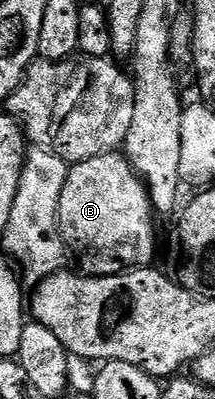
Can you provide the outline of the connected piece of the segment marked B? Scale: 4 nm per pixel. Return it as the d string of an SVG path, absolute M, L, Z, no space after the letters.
M114 152L104 154L103 156L95 156L91 160L83 160L82 162L74 162L69 167L69 175L63 184L63 196L59 196L59 212L57 213L57 225L61 232L61 237L65 239L68 249L77 257L80 273L90 276L100 276L103 274L123 274L127 270L135 270L145 268L150 265L149 262L157 254L157 230L153 227L153 218L155 219L155 211L153 202L149 198L149 187L137 177L133 171L133 165L124 153Z

